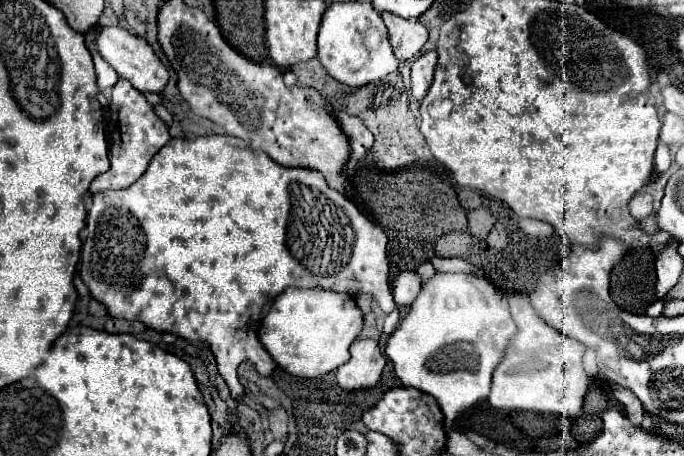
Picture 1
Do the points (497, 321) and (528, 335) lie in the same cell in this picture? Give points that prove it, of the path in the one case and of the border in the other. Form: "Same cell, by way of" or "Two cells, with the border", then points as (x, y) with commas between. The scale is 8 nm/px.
Two cells, with the border (499, 366), (500, 361), (503, 361), (508, 345), (511, 345), (513, 338), (515, 338), (518, 332), (515, 319), (511, 314), (508, 301), (509, 296)

